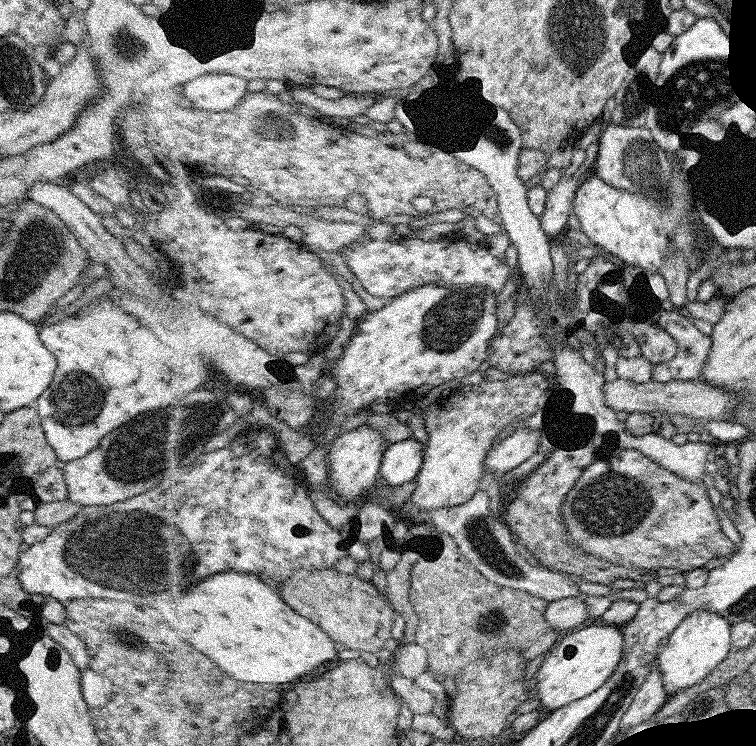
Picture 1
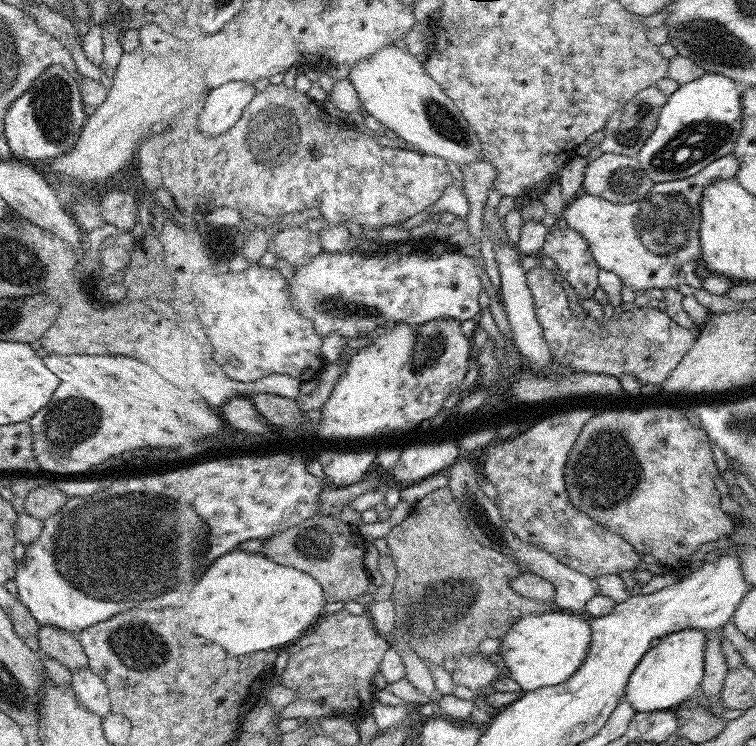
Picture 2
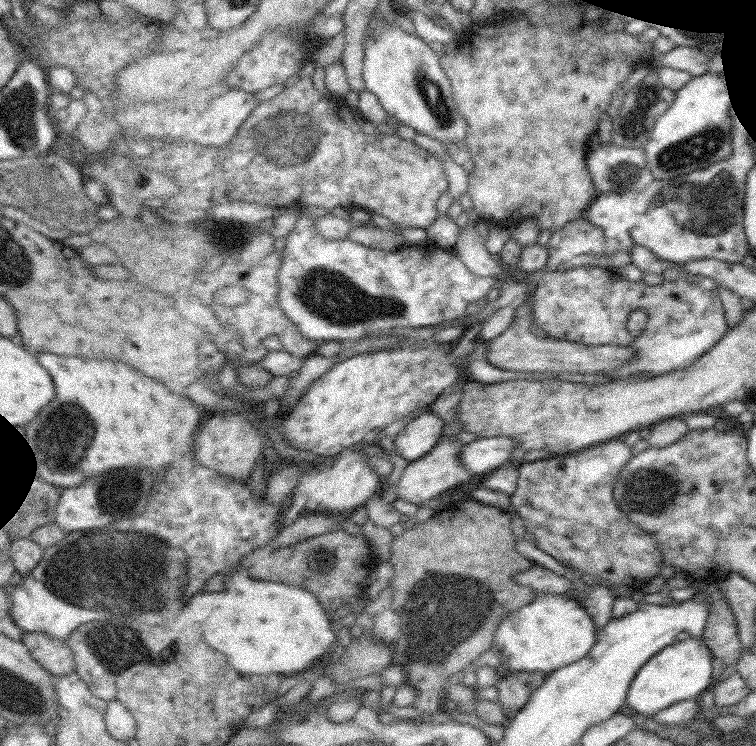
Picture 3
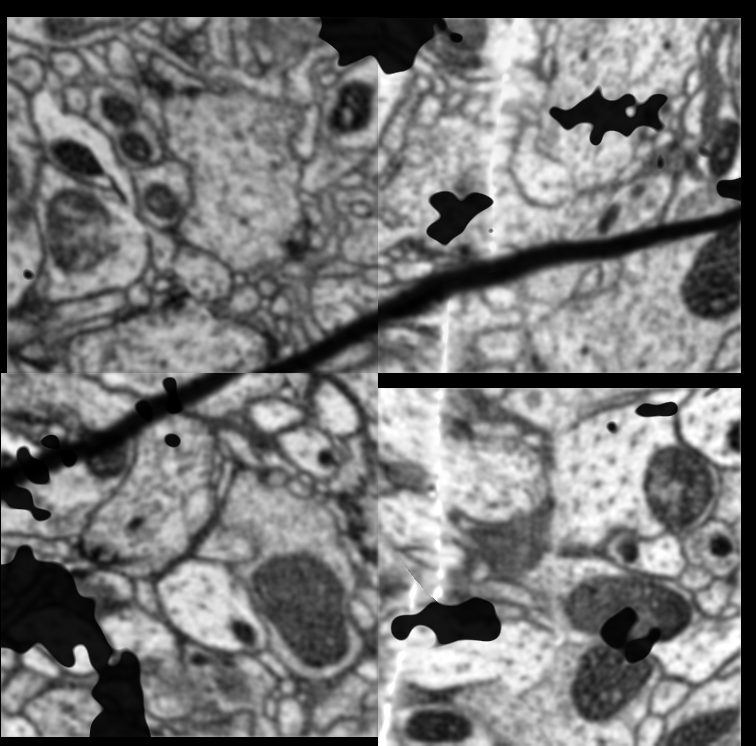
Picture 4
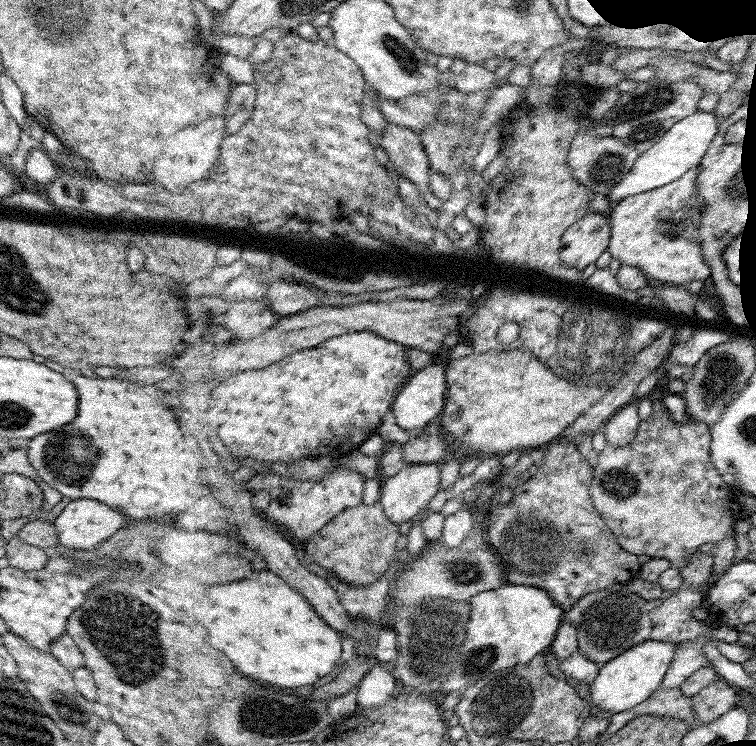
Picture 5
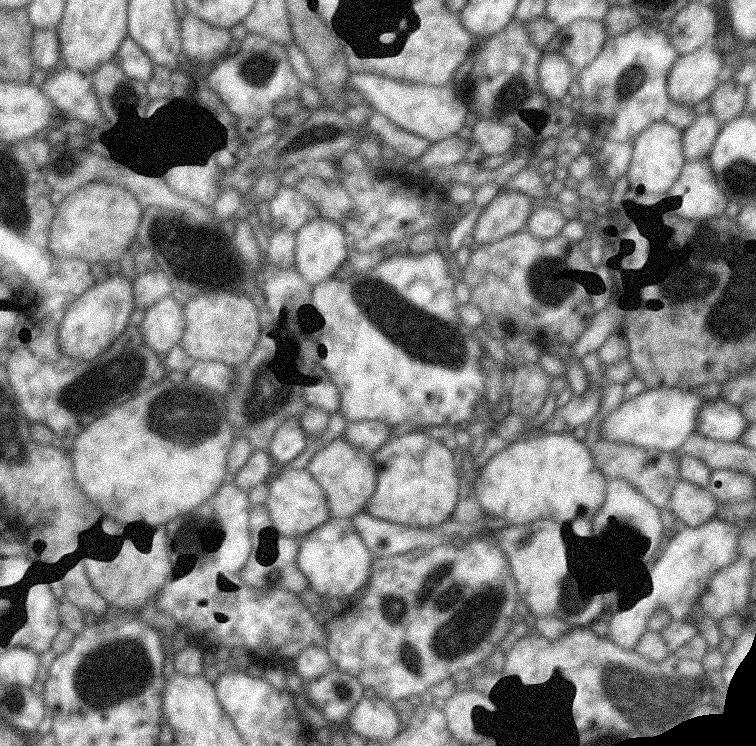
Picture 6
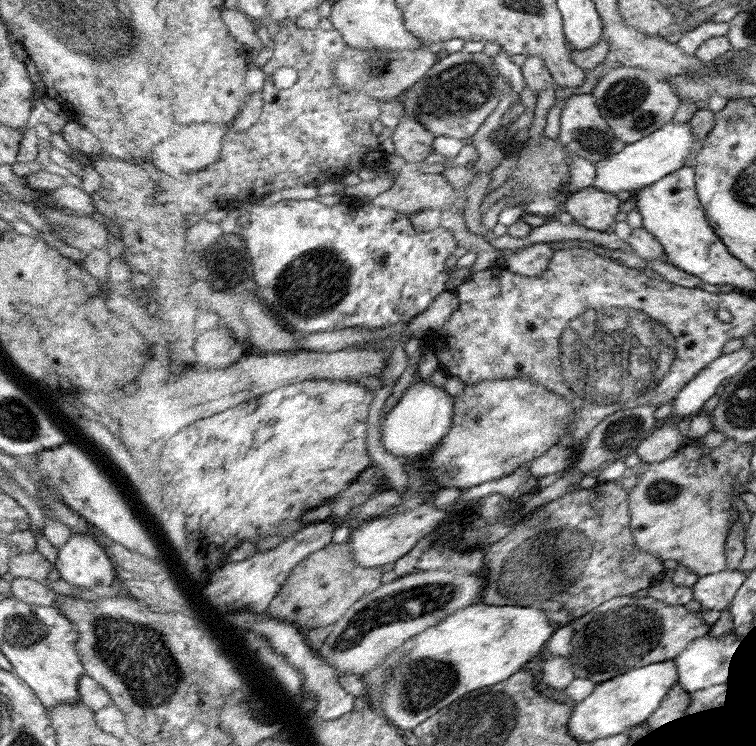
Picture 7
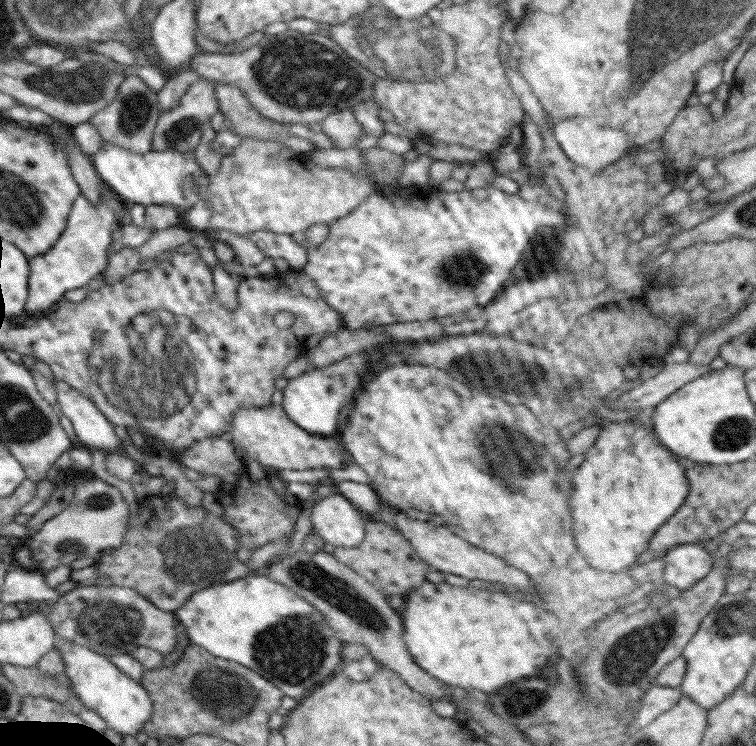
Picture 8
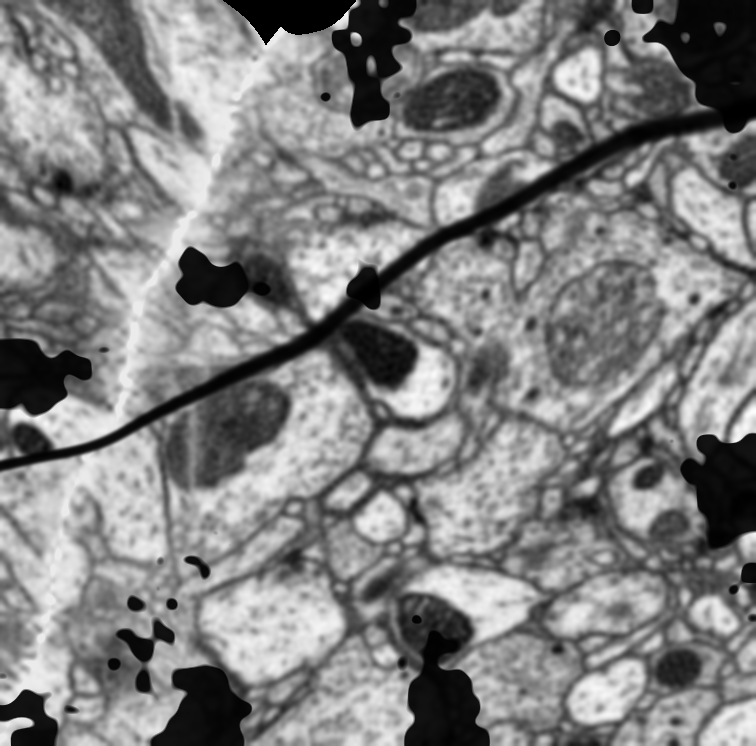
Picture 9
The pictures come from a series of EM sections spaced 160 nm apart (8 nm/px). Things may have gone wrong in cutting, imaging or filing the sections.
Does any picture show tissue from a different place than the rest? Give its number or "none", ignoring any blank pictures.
6

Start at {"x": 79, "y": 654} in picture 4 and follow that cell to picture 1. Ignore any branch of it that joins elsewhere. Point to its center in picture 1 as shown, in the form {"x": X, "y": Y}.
{"x": 703, "y": 641}

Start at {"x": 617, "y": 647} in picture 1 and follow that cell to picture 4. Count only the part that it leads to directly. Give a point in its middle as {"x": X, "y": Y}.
{"x": 202, "y": 603}

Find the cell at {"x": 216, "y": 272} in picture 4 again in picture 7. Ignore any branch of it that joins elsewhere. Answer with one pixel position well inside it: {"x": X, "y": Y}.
{"x": 594, "y": 209}

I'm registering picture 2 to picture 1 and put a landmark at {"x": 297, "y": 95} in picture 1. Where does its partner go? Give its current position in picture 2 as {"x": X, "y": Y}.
{"x": 294, "y": 87}

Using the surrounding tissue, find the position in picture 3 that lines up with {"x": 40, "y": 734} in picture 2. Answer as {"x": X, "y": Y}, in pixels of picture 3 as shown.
{"x": 26, "y": 720}

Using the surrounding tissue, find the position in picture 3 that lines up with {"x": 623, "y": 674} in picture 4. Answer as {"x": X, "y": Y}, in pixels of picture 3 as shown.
{"x": 102, "y": 644}

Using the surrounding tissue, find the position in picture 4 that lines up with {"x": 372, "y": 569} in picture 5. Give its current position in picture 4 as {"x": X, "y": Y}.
{"x": 364, "y": 541}

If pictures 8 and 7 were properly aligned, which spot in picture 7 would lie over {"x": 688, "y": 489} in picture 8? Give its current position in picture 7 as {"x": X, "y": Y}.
{"x": 70, "y": 486}

